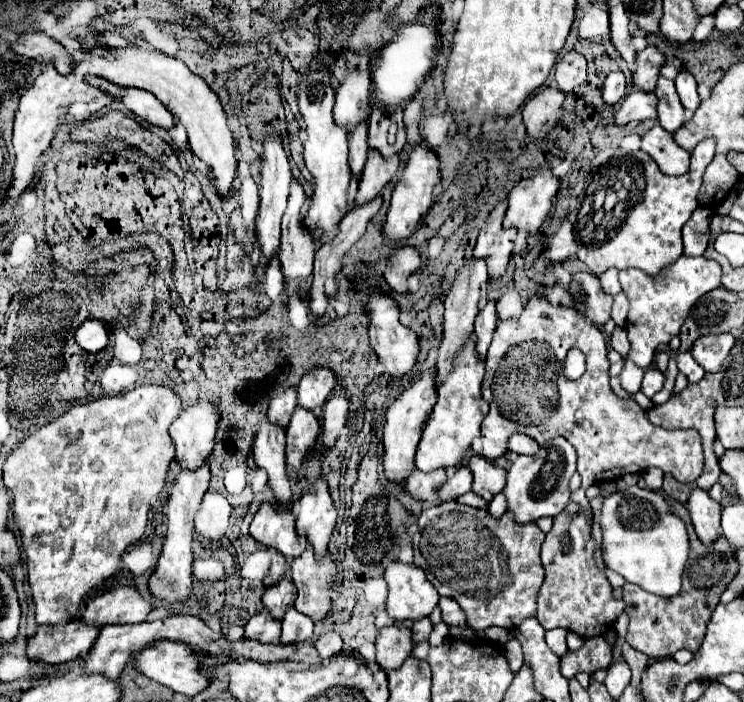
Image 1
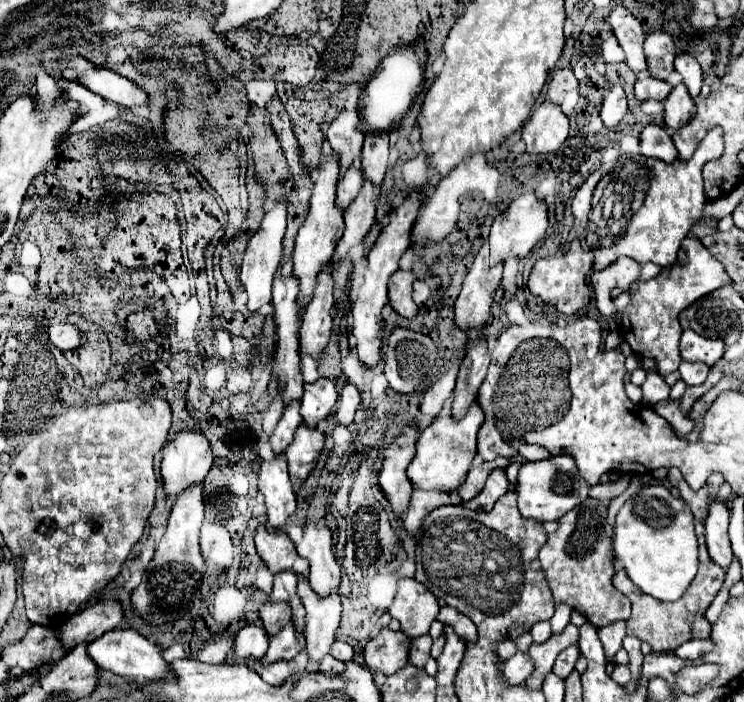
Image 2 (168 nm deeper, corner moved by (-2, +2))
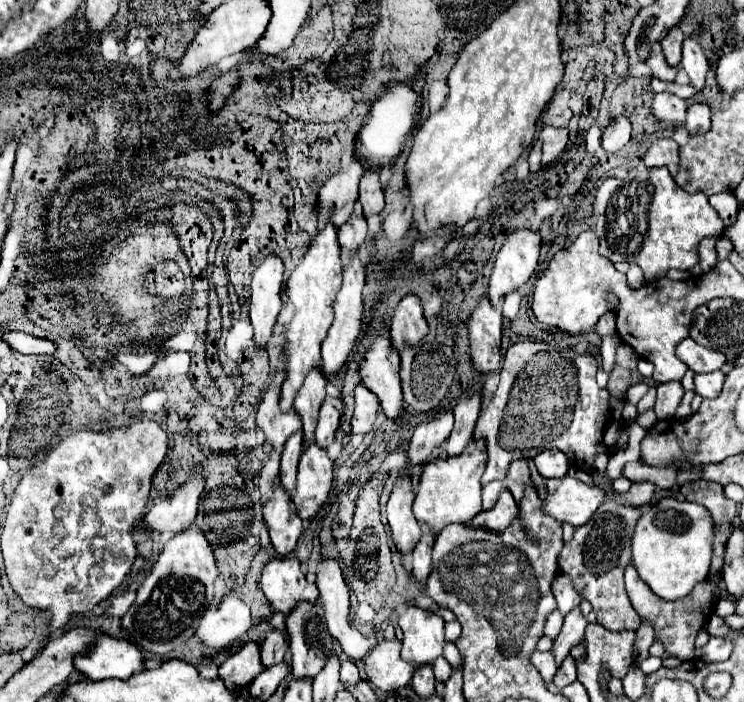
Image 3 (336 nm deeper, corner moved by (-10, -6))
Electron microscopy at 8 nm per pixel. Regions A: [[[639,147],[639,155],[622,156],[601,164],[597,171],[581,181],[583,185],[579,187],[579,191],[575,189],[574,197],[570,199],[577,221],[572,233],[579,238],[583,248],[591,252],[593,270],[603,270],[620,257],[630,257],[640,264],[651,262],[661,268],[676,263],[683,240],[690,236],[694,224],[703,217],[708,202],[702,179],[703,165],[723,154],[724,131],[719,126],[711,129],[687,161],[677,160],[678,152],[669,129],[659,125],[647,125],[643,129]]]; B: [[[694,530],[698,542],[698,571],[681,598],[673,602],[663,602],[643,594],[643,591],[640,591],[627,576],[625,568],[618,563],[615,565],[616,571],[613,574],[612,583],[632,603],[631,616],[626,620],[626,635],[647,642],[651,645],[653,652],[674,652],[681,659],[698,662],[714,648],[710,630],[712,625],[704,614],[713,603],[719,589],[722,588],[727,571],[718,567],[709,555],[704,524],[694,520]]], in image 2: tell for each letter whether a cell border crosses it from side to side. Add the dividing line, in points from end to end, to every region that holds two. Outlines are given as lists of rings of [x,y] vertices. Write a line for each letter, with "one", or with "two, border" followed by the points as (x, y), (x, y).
A: two, border (640, 154), (655, 157), (665, 162), (676, 160)
B: two, border (711, 636), (691, 638), (680, 644), (673, 651)

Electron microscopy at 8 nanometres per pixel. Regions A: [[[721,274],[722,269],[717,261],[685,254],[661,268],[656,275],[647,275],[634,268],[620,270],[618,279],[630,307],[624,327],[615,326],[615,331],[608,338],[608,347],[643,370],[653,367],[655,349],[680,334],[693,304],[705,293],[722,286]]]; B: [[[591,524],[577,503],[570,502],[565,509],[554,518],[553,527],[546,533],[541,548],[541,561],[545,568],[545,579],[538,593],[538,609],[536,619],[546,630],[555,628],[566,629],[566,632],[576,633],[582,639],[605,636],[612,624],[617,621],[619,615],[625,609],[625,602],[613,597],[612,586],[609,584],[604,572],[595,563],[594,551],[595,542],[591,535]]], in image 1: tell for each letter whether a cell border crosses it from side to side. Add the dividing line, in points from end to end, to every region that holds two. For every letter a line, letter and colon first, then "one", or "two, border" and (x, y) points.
A: two, border (624, 327), (629, 341), (627, 357)
B: one

